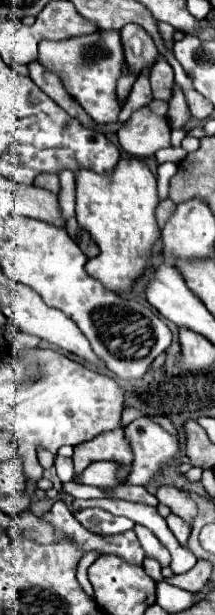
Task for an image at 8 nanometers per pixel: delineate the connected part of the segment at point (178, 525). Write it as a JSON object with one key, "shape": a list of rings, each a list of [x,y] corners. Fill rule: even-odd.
{"shape":[[[169,514],[167,518],[167,526],[171,528],[171,532],[175,534],[175,538],[179,540],[179,544],[181,546],[185,546],[187,544],[187,538],[189,538],[189,532],[191,532],[191,528],[179,518],[179,516],[173,516],[173,514]]]}

